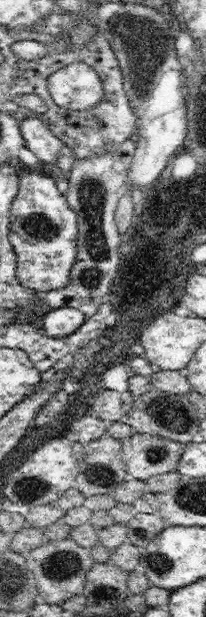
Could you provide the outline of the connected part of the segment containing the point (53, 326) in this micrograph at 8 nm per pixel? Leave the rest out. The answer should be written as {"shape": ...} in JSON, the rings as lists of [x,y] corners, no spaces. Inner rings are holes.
{"shape":[[[63,307],[49,311],[44,316],[42,330],[51,337],[64,337],[73,334],[81,328],[86,319],[84,312],[77,308]]]}

